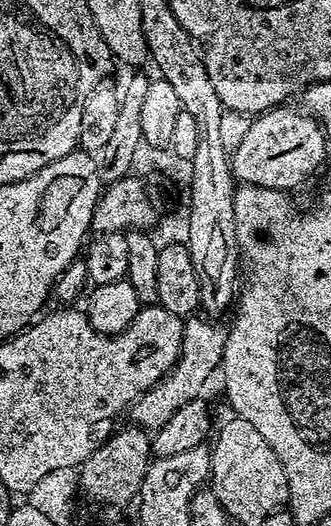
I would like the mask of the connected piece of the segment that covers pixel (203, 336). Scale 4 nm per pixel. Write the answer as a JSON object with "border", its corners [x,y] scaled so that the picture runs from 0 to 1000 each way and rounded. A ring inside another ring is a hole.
{"border":[[[577,601],[556,610],[547,669],[514,711],[502,711],[462,738],[441,741],[432,751],[399,764],[390,774],[393,800],[432,812],[447,821],[465,821],[523,793],[535,776],[571,768],[571,760],[604,755],[616,747],[637,709],[659,705],[674,692],[680,646],[689,622],[662,608],[625,601]]]}

